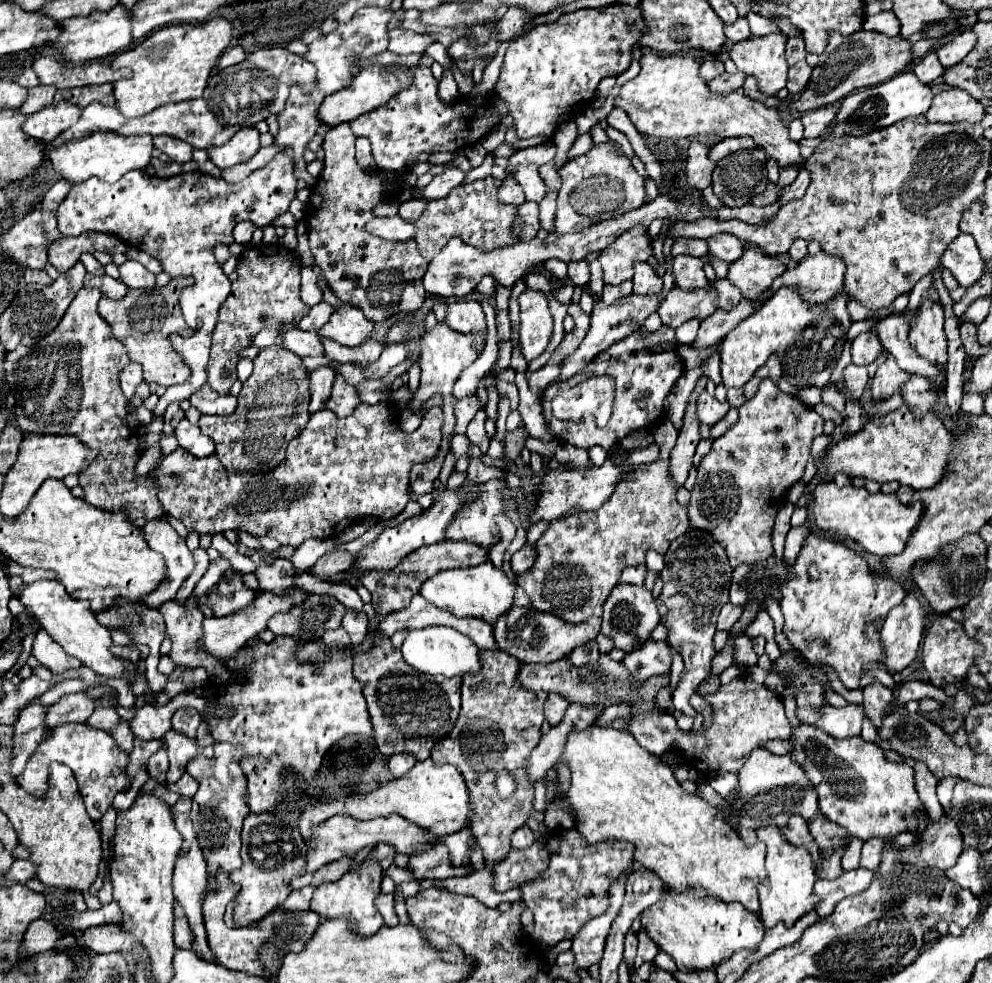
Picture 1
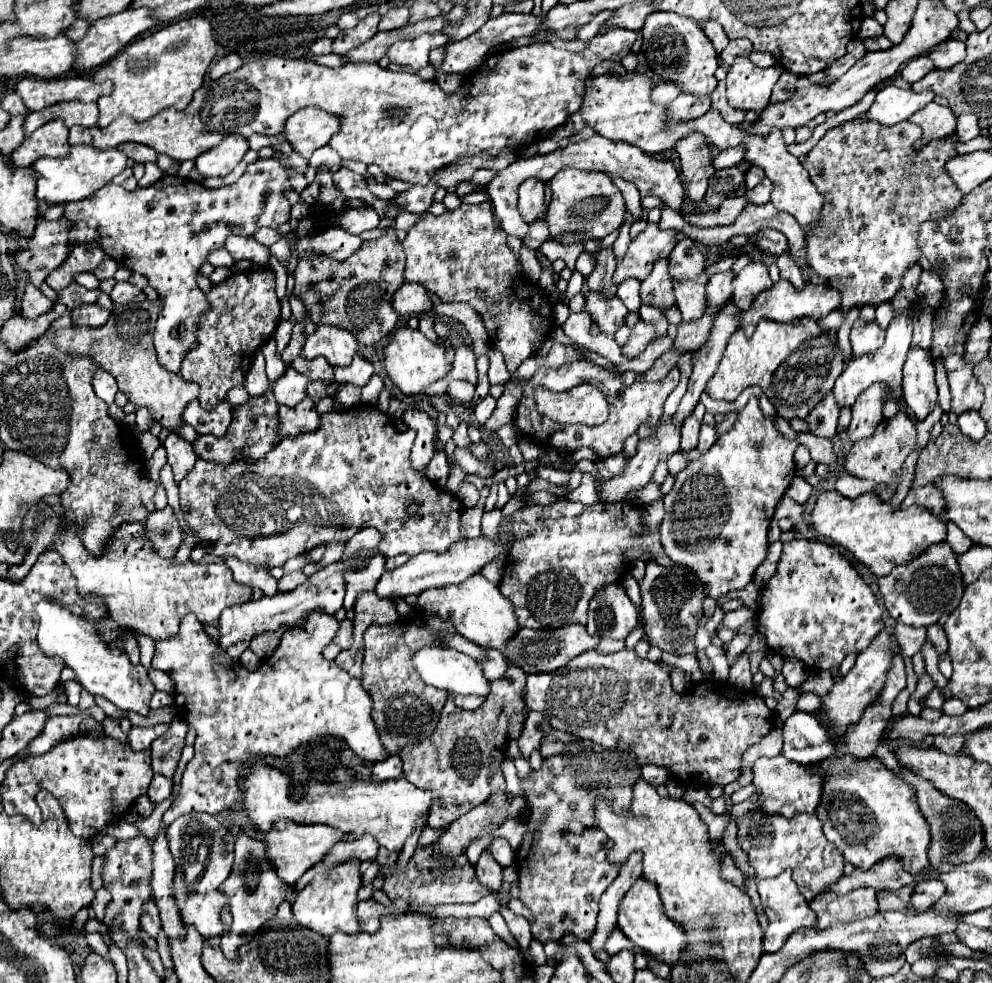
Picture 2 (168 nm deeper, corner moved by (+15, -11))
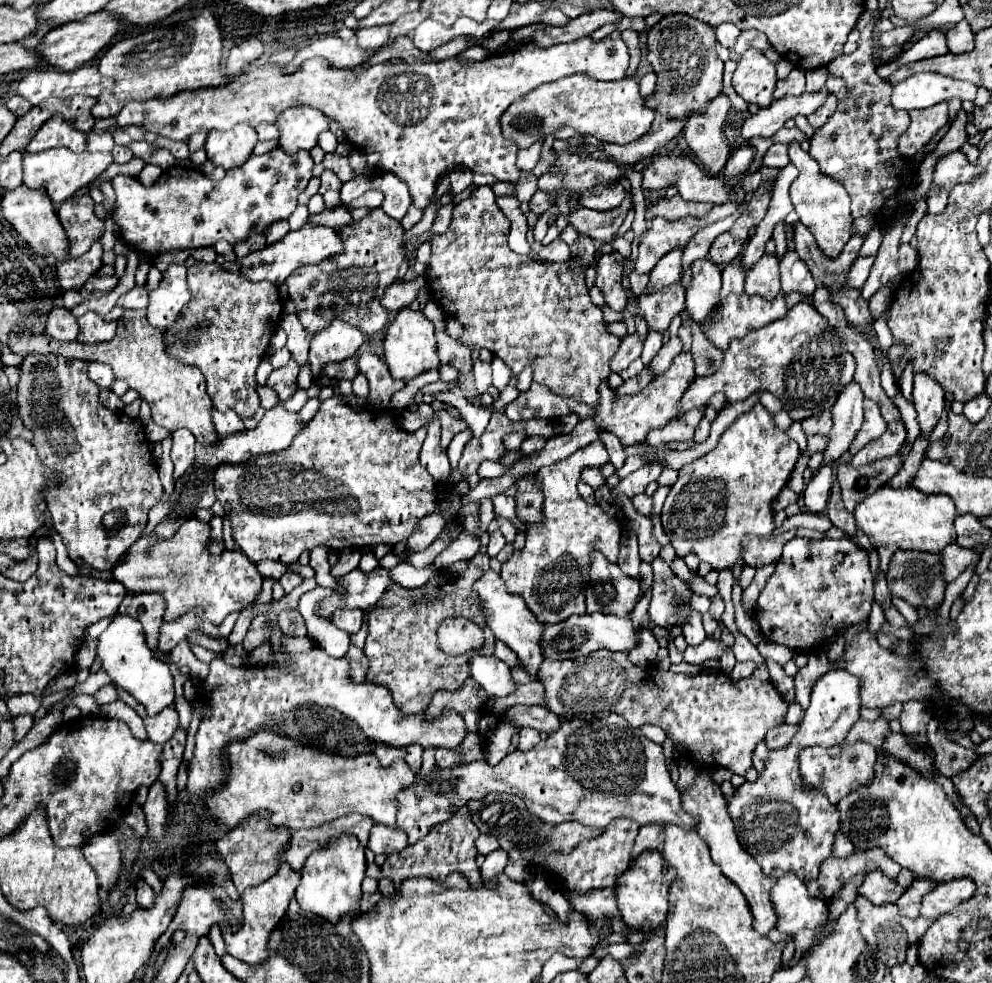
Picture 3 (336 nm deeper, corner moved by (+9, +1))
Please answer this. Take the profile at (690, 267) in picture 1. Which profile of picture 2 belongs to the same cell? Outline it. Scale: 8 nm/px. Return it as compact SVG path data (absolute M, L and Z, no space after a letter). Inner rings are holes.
M702 274L700 280L680 280L674 284L676 306L682 312L682 320L694 320L704 312L704 284L708 278Z

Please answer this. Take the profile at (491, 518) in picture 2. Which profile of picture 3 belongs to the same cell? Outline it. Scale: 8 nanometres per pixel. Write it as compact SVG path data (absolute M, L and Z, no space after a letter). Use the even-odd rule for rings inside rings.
M498 530L498 532L494 532L494 534L490 536L490 544L488 544L488 556L490 556L490 558L498 556L498 552L504 548L504 544L506 544L506 540L504 540L502 532L500 532L500 530Z

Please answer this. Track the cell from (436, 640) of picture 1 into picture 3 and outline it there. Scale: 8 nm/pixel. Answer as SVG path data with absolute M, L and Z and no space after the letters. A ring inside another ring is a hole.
M476 656L470 662L470 676L494 698L504 698L516 692L510 666L494 656Z

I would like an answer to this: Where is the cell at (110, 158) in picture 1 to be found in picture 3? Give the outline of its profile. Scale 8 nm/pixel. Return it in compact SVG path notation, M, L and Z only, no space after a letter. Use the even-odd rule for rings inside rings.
M52 148L52 150L38 152L38 154L24 154L24 184L32 190L44 188L44 192L48 194L48 198L52 202L64 202L76 190L94 182L110 164L112 164L110 152L90 154L86 150L82 154L76 154L76 152L70 152L66 148Z

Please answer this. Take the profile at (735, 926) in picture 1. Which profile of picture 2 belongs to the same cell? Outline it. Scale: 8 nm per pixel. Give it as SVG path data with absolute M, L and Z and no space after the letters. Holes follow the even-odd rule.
M638 880L628 894L624 896L624 900L620 902L620 916L618 916L618 928L642 950L646 950L646 954L654 960L666 962L666 964L674 964L678 962L682 956L688 954L688 932L682 924L670 920L664 912L664 904L660 900L658 888L652 882L646 880Z

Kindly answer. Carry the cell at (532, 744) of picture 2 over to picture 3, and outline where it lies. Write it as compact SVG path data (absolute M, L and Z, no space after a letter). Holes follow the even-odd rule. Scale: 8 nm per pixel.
M522 728L522 730L520 730L520 744L518 744L518 750L526 752L526 750L530 750L532 746L536 746L538 742L540 742L538 730L534 730L534 728Z

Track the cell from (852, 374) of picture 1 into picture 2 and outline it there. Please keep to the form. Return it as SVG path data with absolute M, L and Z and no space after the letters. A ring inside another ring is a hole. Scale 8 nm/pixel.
M830 390L822 396L822 400L808 414L810 432L824 436L824 438L832 438L836 434L838 416L840 416L840 406L834 398L834 392Z

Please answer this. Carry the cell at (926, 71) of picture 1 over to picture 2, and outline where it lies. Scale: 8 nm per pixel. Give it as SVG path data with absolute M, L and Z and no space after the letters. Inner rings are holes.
M922 54L920 58L916 58L916 60L910 60L904 68L902 68L902 72L900 72L900 76L908 82L908 84L914 84L914 82L918 82L918 80L922 80L928 72L932 72L934 68L932 68L932 60L926 56L926 54Z

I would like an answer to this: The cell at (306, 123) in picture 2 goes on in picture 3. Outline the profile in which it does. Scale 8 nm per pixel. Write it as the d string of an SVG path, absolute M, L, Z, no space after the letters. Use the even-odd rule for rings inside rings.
M286 108L276 120L280 130L278 142L286 154L296 154L298 150L312 150L316 146L318 134L328 130L328 118L314 108Z

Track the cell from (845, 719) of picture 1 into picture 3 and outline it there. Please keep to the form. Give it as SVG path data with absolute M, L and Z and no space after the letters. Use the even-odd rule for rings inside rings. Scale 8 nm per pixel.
M782 724L782 726L774 728L774 730L770 730L766 734L766 738L764 738L768 750L778 750L778 748L784 748L786 744L790 744L796 730L798 730L798 726L790 726L790 724Z

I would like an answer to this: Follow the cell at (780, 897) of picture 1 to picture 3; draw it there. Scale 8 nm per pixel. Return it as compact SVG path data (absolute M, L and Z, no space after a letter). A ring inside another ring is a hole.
M794 872L778 878L770 898L778 914L778 932L794 936L802 928L814 930L828 922L826 902L812 898L804 880L794 876Z

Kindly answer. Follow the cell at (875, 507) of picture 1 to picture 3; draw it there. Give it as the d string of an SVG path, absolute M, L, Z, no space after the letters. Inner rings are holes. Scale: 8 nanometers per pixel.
M878 488L872 496L856 506L854 516L856 526L862 528L866 536L872 536L876 540L880 570L884 573L888 571L890 556L896 552L896 548L938 554L944 550L944 546L956 542L954 520L958 512L948 496L926 496L916 488Z

